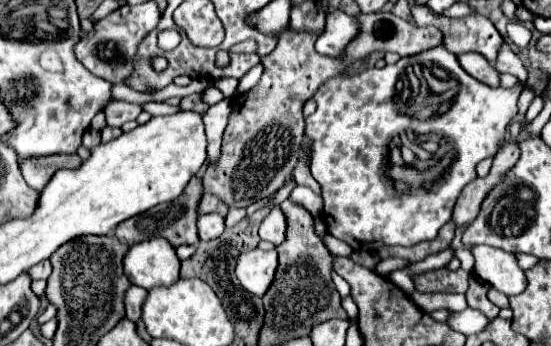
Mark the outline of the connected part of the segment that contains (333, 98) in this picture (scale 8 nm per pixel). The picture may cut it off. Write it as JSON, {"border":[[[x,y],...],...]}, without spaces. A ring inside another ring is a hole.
{"border":[[[444,46],[432,48],[424,54],[412,56],[412,58],[402,58],[394,66],[384,66],[384,68],[370,68],[362,74],[338,74],[322,84],[322,88],[314,94],[316,100],[316,112],[306,118],[306,136],[314,140],[312,146],[312,176],[318,180],[322,188],[322,198],[324,198],[324,220],[328,224],[328,234],[350,244],[352,240],[360,242],[368,250],[376,250],[380,246],[414,246],[418,242],[426,242],[438,236],[438,230],[450,220],[452,208],[456,198],[460,196],[462,188],[476,178],[476,164],[488,156],[496,154],[498,142],[504,138],[504,132],[512,118],[516,116],[518,108],[518,96],[522,92],[523,86],[517,85],[512,88],[490,88],[486,84],[478,84],[474,78],[470,78],[458,64],[456,56],[450,54]],[[412,64],[440,64],[450,76],[456,76],[458,80],[458,92],[452,96],[452,108],[448,112],[442,112],[440,116],[420,120],[416,116],[406,116],[400,110],[398,104],[398,82],[402,78],[402,70]],[[402,130],[414,130],[414,132],[436,132],[444,138],[448,138],[454,144],[456,158],[454,162],[444,170],[442,178],[436,180],[436,184],[430,190],[418,190],[414,194],[402,194],[394,192],[392,182],[384,176],[384,170],[388,168],[388,142],[400,134]]]}

